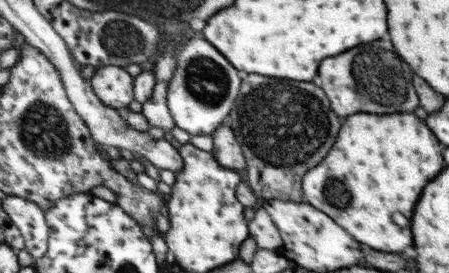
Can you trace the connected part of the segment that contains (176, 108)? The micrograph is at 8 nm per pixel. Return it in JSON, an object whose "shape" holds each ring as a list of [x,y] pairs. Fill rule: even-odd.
{"shape":[[[197,34],[176,56],[176,67],[168,88],[168,105],[177,127],[189,134],[213,134],[232,113],[240,90],[239,70],[216,46]]]}

